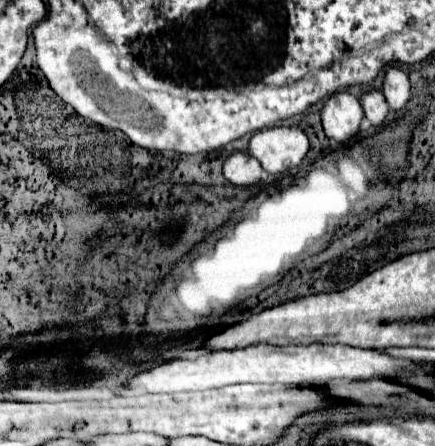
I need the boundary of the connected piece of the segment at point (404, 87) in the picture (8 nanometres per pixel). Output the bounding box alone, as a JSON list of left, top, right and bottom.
[383,65,411,111]

